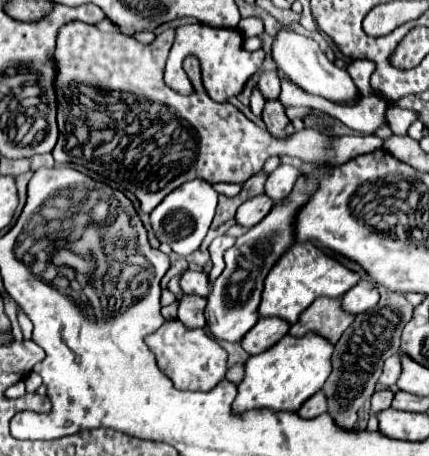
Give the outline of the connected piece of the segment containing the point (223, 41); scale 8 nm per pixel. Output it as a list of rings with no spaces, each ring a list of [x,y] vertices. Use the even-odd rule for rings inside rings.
[[[202,23],[181,26],[176,29],[173,49],[170,50],[164,70],[164,81],[168,87],[182,95],[191,95],[195,89],[183,69],[183,60],[187,55],[197,55],[205,49],[207,60],[199,60],[203,71],[203,85],[209,97],[217,103],[225,103],[231,97],[239,95],[247,79],[257,73],[265,61],[265,51],[245,51],[243,33],[231,27],[211,27]],[[237,41],[241,47],[237,47]]]

